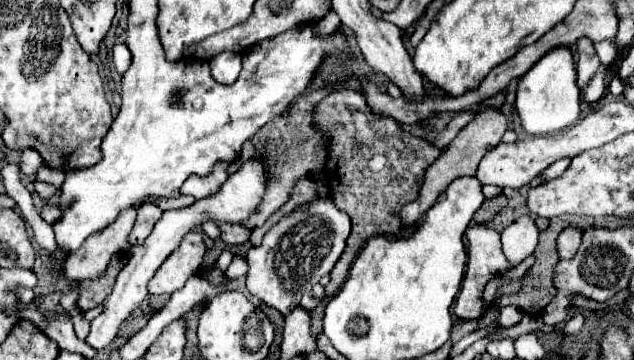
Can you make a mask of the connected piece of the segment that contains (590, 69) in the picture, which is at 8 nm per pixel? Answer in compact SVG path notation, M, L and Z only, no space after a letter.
M580 38L576 42L576 82L580 86L580 90L584 90L584 86L592 80L592 76L598 72L600 68L600 60L594 52L594 46L588 38Z

